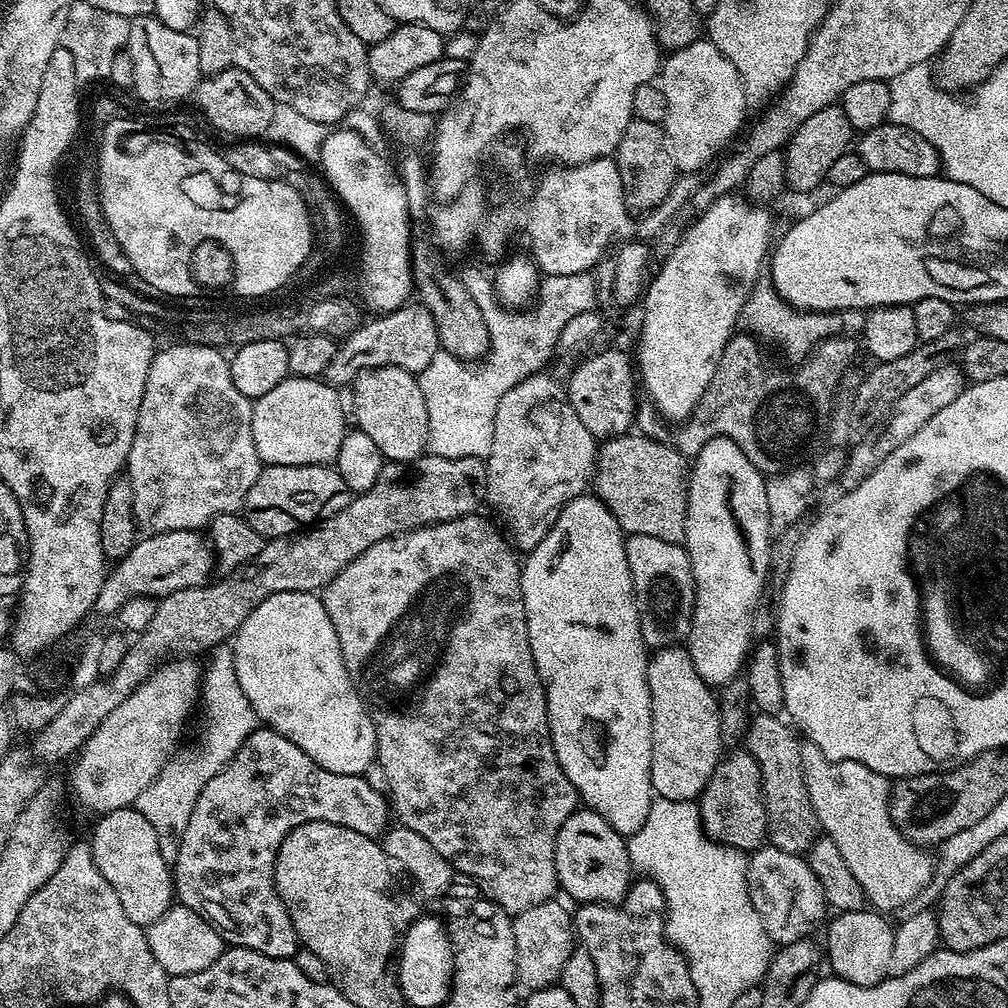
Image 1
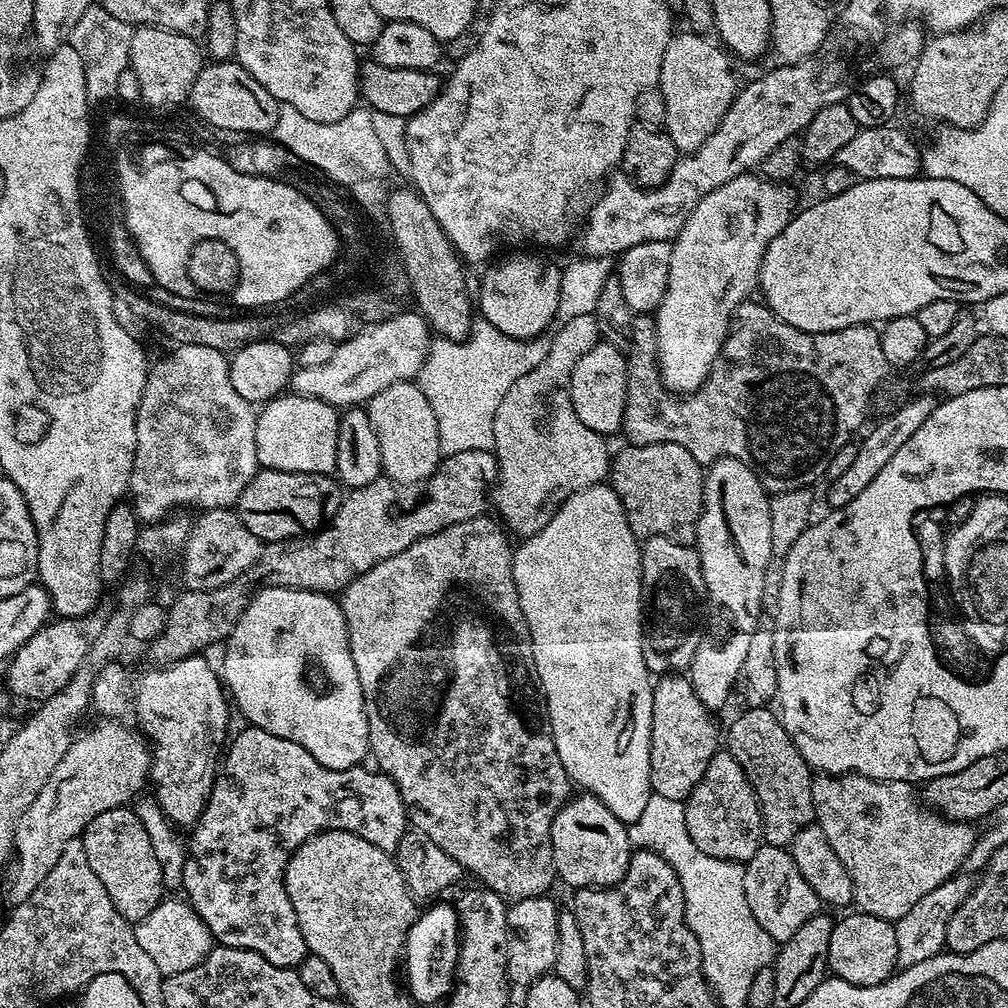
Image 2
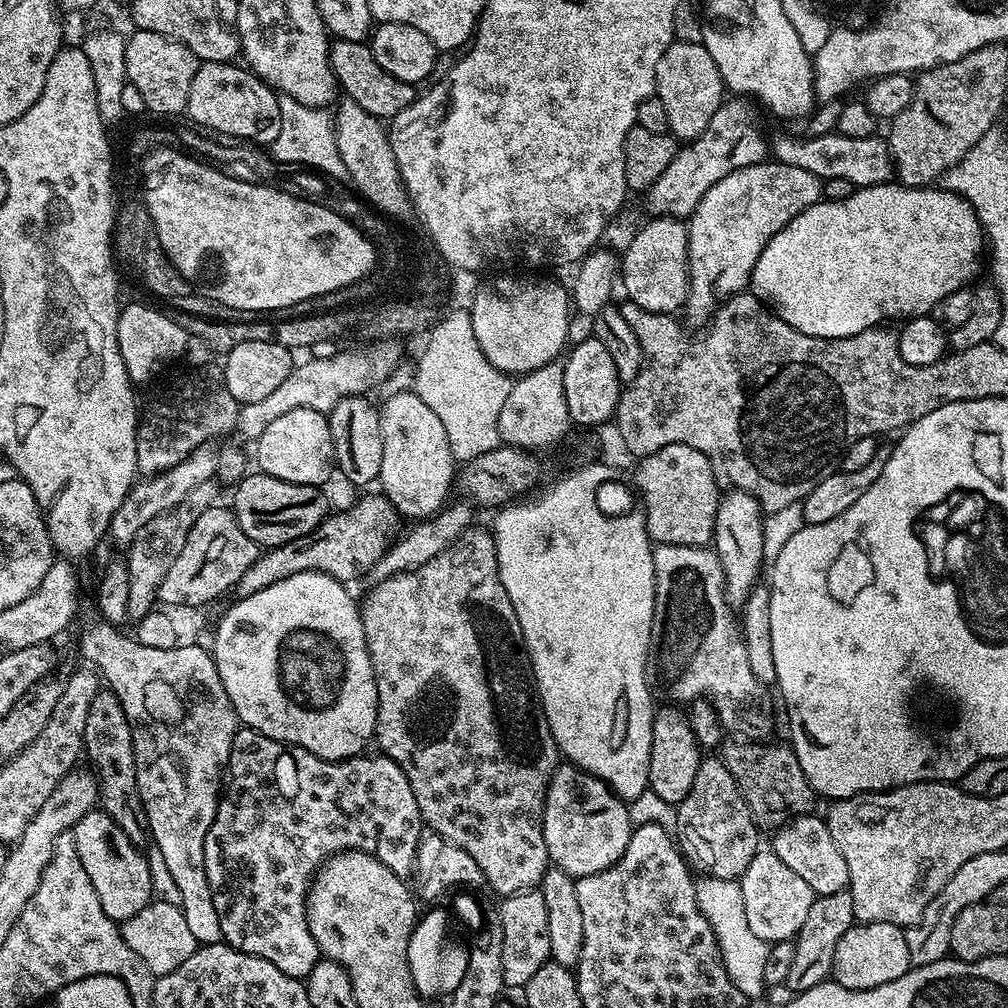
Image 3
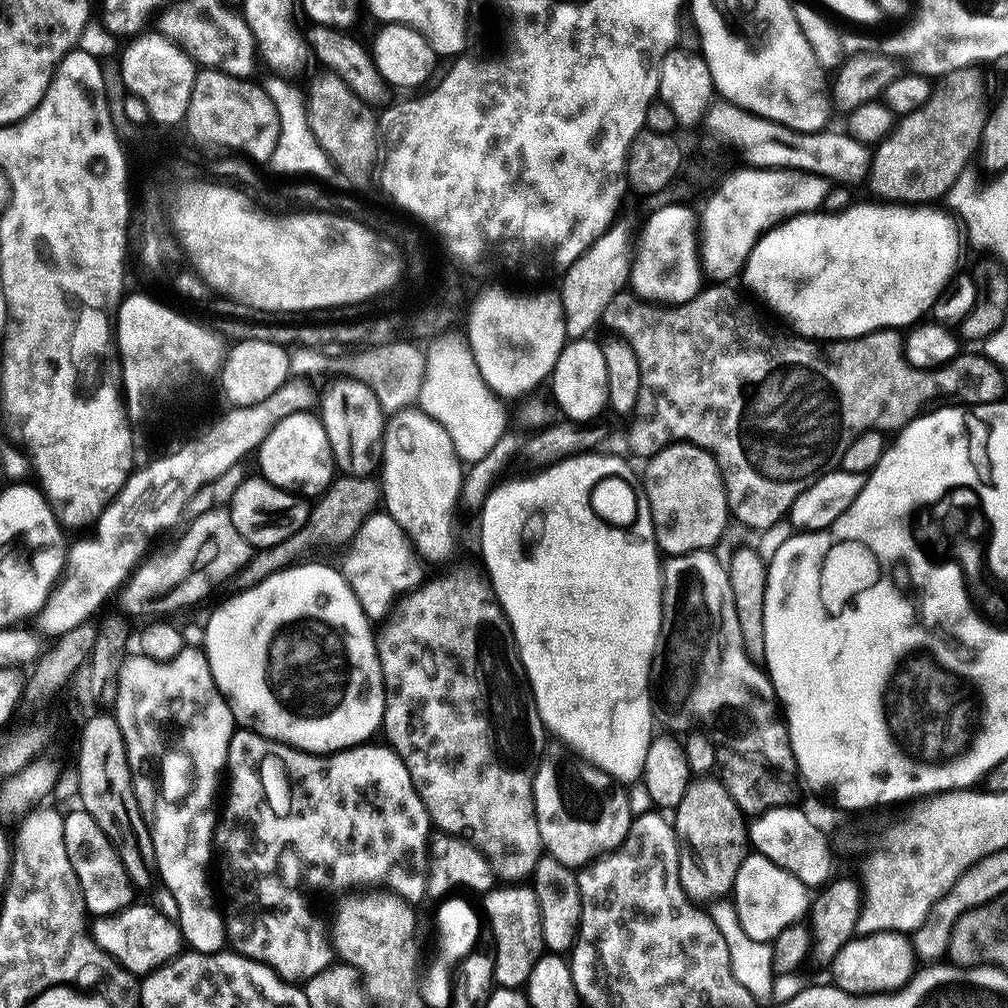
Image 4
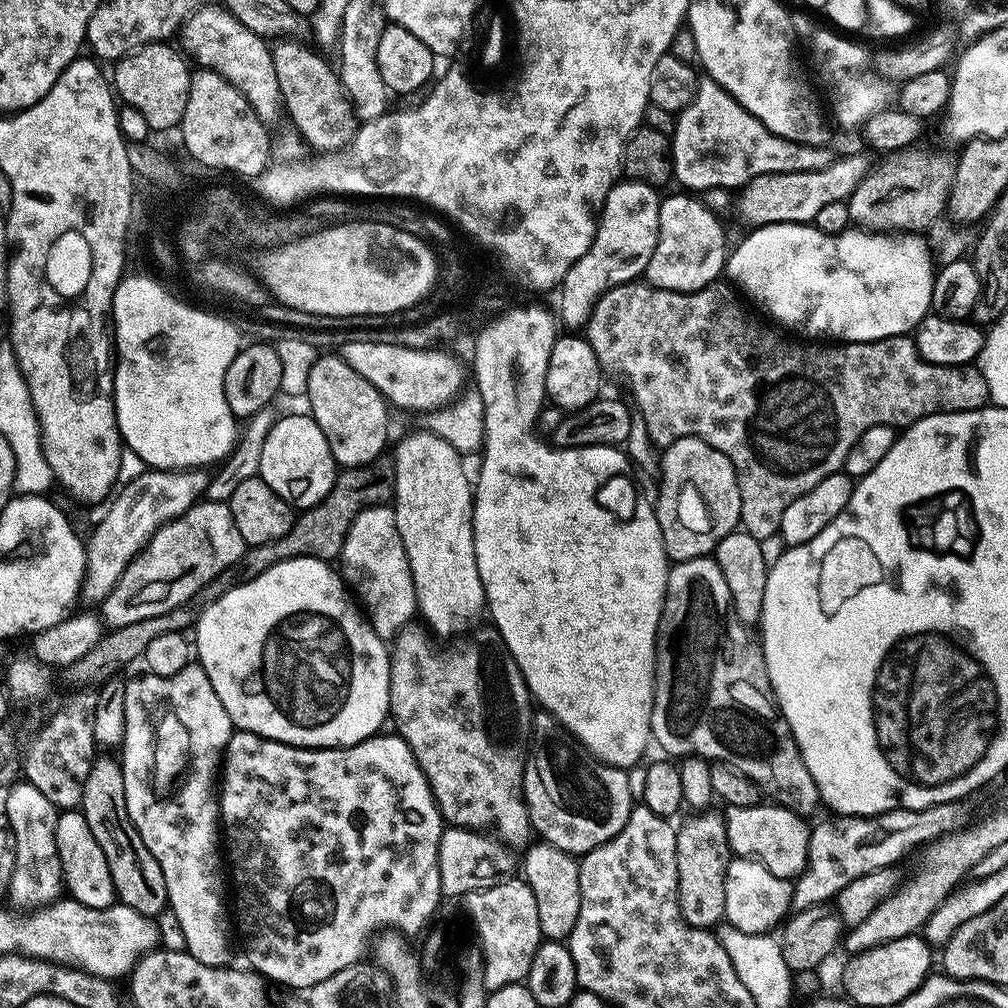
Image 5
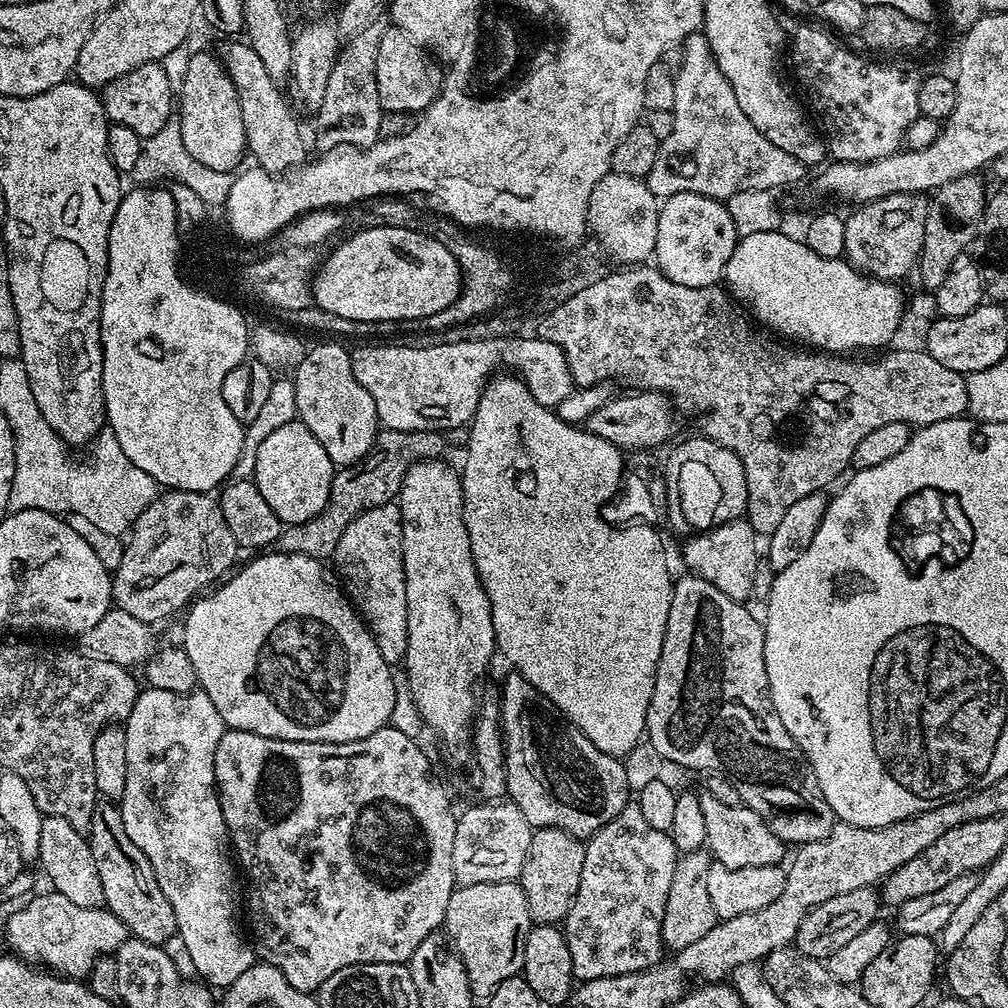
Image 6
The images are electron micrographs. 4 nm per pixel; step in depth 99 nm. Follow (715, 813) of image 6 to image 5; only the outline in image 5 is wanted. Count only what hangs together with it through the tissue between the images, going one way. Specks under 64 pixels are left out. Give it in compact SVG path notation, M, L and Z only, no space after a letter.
M775 802L752 804L749 808L728 806L722 812L728 847L737 857L757 860L770 874L778 874L778 878L795 881L808 866L808 843L810 842L810 824L803 816L797 816L788 808L782 808Z

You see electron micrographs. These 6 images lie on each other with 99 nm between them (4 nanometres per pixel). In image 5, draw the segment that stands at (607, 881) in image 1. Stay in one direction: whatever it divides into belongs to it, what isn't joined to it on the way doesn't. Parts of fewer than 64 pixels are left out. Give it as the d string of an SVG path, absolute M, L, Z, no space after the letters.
M540 710L530 720L530 747L524 761L524 802L528 807L528 822L533 833L541 841L558 846L558 850L573 854L583 854L602 846L630 818L634 801L630 794L630 782L625 769L602 763L598 757L585 750L580 741L547 712Z

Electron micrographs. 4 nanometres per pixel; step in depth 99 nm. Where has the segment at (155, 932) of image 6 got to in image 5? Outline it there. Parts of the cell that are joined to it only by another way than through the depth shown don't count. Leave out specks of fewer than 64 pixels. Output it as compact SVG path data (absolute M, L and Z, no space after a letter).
M93 759L78 805L79 811L84 813L90 834L94 834L98 846L102 846L102 854L106 854L106 866L110 866L110 878L114 878L117 901L130 906L130 910L138 910L138 914L143 916L159 917L168 908L162 866L158 866L154 854L146 850L146 842L142 842L134 822L130 822L130 814L126 810L126 786L119 763L115 759L100 759Z

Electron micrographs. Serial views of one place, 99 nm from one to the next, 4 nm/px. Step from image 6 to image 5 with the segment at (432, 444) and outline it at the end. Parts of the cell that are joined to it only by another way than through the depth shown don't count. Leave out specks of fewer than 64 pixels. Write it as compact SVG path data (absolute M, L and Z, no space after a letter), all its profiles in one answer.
M381 454L377 460L372 460L369 464L363 464L357 468L344 468L337 475L336 481L329 487L326 498L315 501L310 508L303 509L293 519L290 530L286 530L286 534L282 534L282 538L278 538L274 542L262 542L261 544L245 547L242 558L238 558L238 562L234 562L234 566L226 566L226 570L222 570L222 574L218 574L215 578L210 578L210 582L206 582L206 586L202 586L202 590L198 590L198 594L191 596L186 601L188 605L188 620L195 624L199 620L200 615L204 613L204 609L209 608L214 602L218 602L218 598L222 598L222 594L226 594L232 588L237 588L239 584L245 584L254 578L258 578L258 574L270 570L270 566L274 566L278 562L286 562L294 558L335 561L346 542L346 534L350 530L354 518L358 518L358 514L362 514L362 510L377 508L379 504L388 504L393 499L395 491L396 466L391 455Z

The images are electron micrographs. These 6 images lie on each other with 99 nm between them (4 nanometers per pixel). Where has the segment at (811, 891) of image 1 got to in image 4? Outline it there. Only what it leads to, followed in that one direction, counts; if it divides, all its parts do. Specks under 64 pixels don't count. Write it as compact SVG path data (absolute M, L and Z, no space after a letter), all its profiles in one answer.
M755 850L749 851L738 866L738 872L732 883L730 893L732 905L736 907L738 922L754 942L771 942L786 930L786 926L799 924L810 912L810 889L794 874L782 870L782 866L774 866L770 858L766 858Z

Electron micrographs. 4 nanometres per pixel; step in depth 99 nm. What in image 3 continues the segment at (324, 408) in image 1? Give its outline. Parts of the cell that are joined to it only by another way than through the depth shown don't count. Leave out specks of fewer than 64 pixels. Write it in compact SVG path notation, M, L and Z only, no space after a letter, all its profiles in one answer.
M309 408L290 410L290 414L274 418L274 422L266 426L260 439L255 441L254 448L257 469L263 470L268 476L295 484L324 486L328 480L328 467L333 467L334 464L332 435L327 415Z

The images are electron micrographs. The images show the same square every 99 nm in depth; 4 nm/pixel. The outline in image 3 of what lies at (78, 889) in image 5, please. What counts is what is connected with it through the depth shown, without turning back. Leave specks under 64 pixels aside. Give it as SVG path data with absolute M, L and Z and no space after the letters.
M102 810L88 812L70 829L74 838L74 846L78 850L78 858L82 862L82 870L86 870L94 894L106 910L109 918L123 922L134 918L138 910L142 910L154 899L150 866L145 853L132 843L130 837L123 832L112 818Z

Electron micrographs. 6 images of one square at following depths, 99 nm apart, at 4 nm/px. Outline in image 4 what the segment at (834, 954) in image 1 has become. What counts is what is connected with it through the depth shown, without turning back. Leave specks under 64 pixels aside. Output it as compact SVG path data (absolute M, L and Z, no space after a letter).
M879 932L869 936L855 935L850 942L846 942L846 946L842 946L842 950L838 950L838 954L831 962L830 971L832 971L831 983L844 992L850 993L851 996L878 996L896 992L907 980L910 980L918 971L918 957L912 949L911 939L903 932Z

